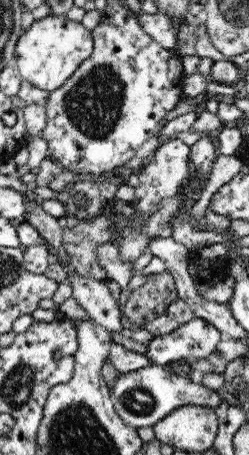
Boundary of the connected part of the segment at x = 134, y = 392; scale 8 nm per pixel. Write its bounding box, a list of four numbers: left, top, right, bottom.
[111,364,220,429]

